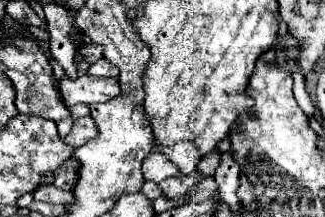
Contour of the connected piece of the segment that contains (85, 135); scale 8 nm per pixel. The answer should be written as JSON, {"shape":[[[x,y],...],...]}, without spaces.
{"shape":[[[81,117],[75,121],[73,129],[69,131],[69,135],[65,137],[65,143],[71,145],[71,147],[81,147],[85,145],[87,141],[95,139],[97,137],[97,125],[93,121],[93,117]]]}

